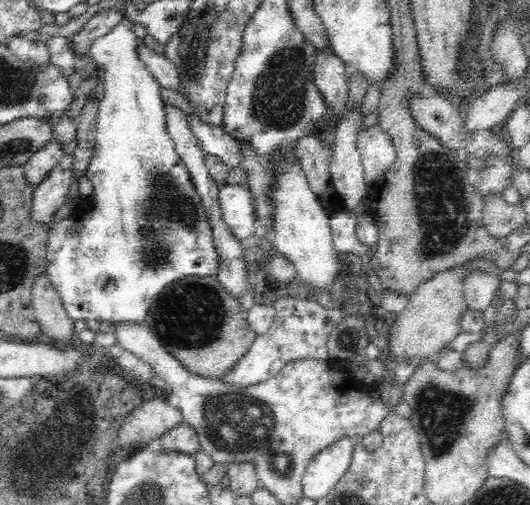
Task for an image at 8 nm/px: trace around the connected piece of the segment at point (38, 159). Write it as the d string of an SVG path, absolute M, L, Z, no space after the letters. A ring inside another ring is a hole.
M49 141L43 149L39 149L27 163L25 163L25 181L27 185L39 187L41 181L55 169L55 165L63 159L65 151L57 141Z

